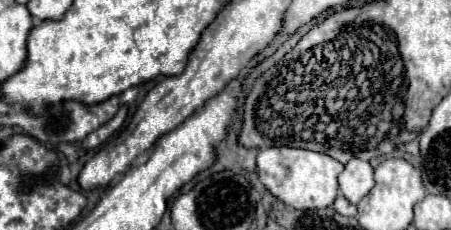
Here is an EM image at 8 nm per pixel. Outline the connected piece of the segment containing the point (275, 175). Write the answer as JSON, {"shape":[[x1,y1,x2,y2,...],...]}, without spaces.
{"shape":[[272,147,258,153,258,175,266,189,294,209,324,209,330,207,338,193,338,173,344,165,324,153,292,149,292,147]]}

